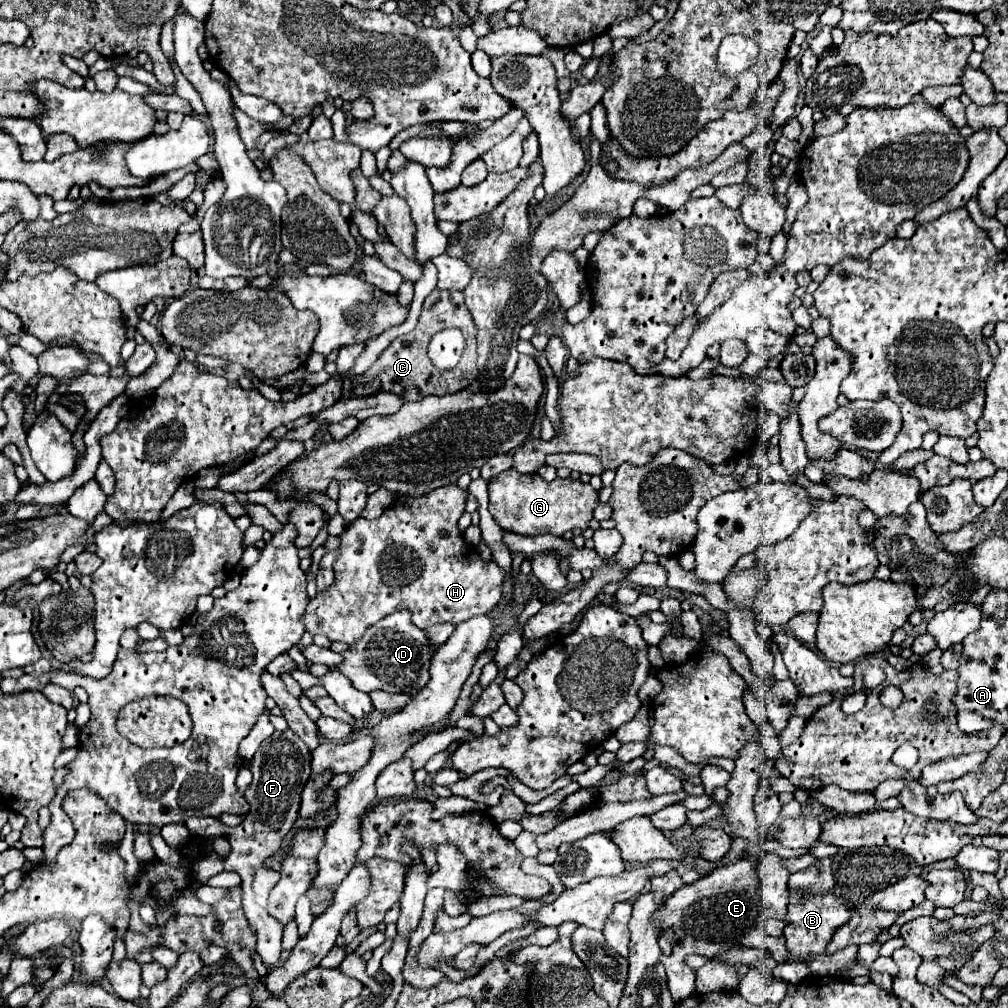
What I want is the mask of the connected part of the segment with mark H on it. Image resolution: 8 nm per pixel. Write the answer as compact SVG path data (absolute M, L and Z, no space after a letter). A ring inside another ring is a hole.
M452 483L434 489L428 493L428 497L412 497L412 501L396 495L396 501L378 519L356 519L350 523L340 535L338 557L332 565L334 583L326 591L318 591L304 611L302 621L306 631L312 635L326 635L330 641L344 641L352 645L370 625L384 619L388 613L394 613L396 609L412 611L412 623L418 629L428 629L436 623L458 625L476 615L490 613L502 597L504 569L500 569L494 561L480 561L476 549L466 543L464 535L460 533L458 519L464 513L466 499L468 491Z

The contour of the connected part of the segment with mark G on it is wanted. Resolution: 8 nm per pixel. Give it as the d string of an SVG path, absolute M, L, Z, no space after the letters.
M508 469L490 481L488 499L488 511L502 529L512 529L512 533L520 535L550 533L562 537L566 531L590 527L592 511L598 505L598 491L582 481L556 477L548 483L538 473L522 475L516 469Z

